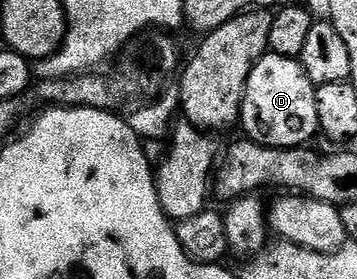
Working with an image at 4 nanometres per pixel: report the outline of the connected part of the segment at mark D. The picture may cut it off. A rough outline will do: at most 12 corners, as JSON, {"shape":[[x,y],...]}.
{"shape":[[261,57],[240,123],[264,148],[319,132],[317,88],[300,59]]}

